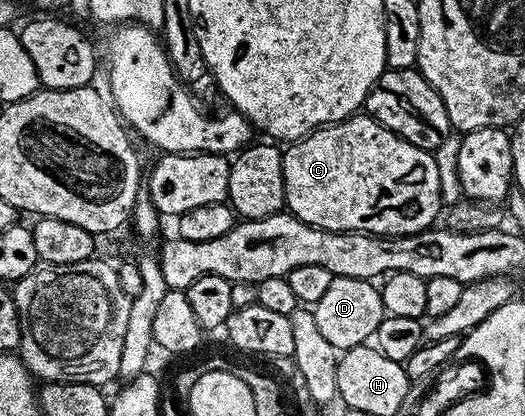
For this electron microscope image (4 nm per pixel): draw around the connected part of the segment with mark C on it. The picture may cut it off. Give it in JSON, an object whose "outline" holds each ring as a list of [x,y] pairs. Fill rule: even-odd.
{"outline":[[[357,113],[340,123],[329,123],[327,127],[319,127],[316,131],[294,143],[287,144],[284,156],[284,184],[286,185],[286,197],[284,202],[291,214],[297,215],[306,225],[314,225],[318,229],[327,231],[361,231],[367,235],[413,235],[419,231],[429,230],[436,218],[442,215],[442,200],[440,198],[440,181],[438,179],[438,165],[433,152],[418,149],[418,145],[410,145],[402,137],[395,135],[390,129],[386,129],[377,119],[371,119],[367,113]]]}

